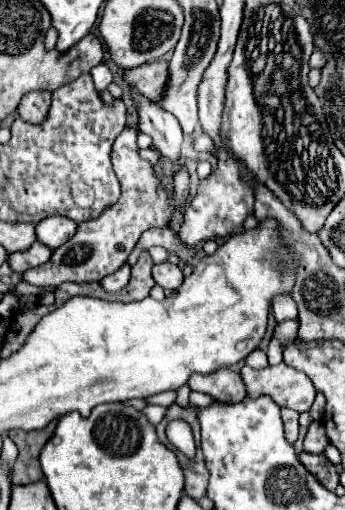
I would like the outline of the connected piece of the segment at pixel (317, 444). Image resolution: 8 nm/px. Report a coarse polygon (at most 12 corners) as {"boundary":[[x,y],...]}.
{"boundary":[[312,422],[304,452],[320,454],[326,444],[322,422]]}

